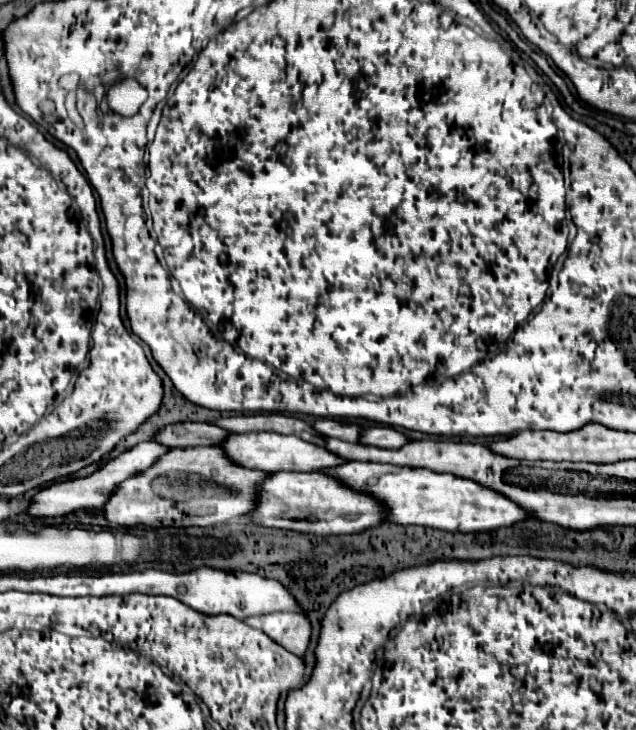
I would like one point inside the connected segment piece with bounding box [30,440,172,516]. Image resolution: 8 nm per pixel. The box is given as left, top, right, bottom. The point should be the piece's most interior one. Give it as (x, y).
(94, 491)

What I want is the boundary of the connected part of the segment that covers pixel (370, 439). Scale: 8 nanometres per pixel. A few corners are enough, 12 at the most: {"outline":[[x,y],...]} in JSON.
{"outline":[[390,426],[364,432],[360,442],[400,448],[410,438]]}

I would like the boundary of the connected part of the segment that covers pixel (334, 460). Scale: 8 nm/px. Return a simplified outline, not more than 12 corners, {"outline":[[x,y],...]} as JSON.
{"outline":[[236,434],[228,458],[266,472],[318,472],[348,460],[284,434]]}

